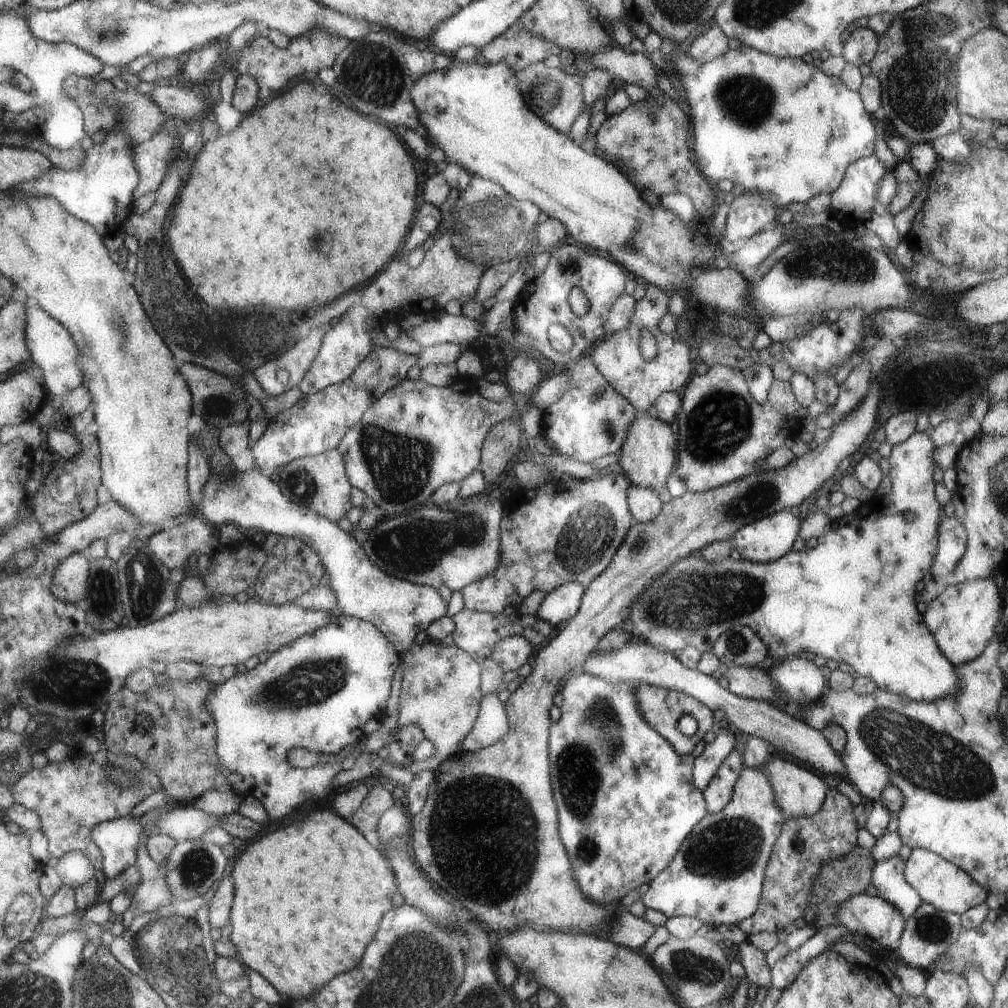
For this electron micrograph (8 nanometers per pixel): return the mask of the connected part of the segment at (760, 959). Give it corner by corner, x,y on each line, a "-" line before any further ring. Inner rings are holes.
745,940
737,944
737,956
739,956
739,964
745,971
745,977
753,986
765,988
770,985
770,968
765,963
765,954
761,950
757,950
749,940

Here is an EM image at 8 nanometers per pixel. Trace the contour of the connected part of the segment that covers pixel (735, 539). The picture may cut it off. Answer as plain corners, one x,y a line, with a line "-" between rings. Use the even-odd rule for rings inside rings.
790,509
780,510
740,526
729,541
741,559
771,562
791,548
799,521

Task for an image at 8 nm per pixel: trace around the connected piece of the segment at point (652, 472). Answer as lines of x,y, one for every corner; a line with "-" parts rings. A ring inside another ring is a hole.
645,411
639,412
629,424
627,436
616,453
618,455
617,464
630,480
630,484
639,486
639,488
647,488
657,495
665,491
665,480
675,467
675,440
673,424
661,422
657,416
653,417

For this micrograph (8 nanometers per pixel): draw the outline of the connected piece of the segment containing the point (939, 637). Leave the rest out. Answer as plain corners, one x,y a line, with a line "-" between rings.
987,576
951,584
926,604
925,612
922,614
923,624
931,633
939,652
952,666
969,662
983,652
983,648
995,632
995,626
999,623
1002,596
1001,588

